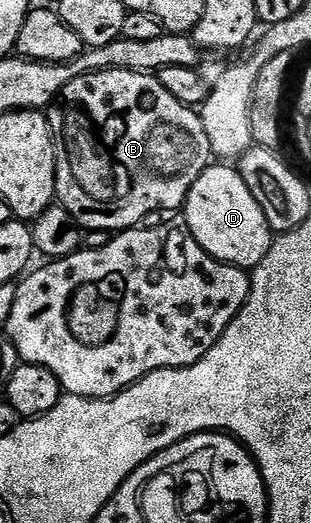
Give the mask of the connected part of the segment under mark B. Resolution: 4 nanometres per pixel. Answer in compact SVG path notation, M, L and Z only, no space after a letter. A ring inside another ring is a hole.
M97 70L93 74L84 74L67 88L63 88L60 99L54 101L47 114L49 126L53 129L53 140L57 143L57 197L56 201L86 231L89 230L109 230L108 232L120 232L130 228L137 228L148 214L153 214L156 210L177 210L180 211L185 204L185 198L191 192L195 180L211 165L214 157L211 144L207 140L207 132L201 123L201 115L192 106L184 106L167 88L163 88L160 77L153 74L140 74L139 72L127 72L126 70Z

